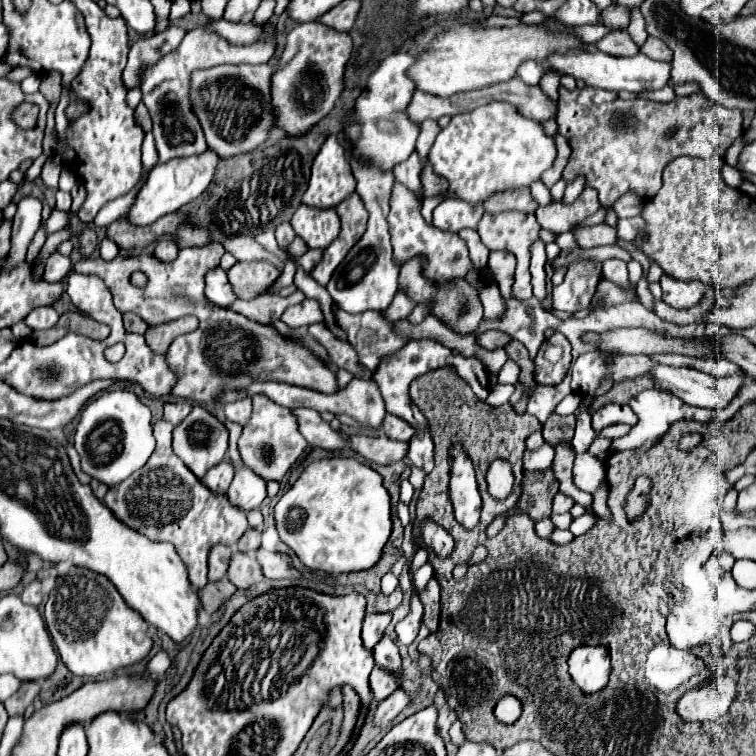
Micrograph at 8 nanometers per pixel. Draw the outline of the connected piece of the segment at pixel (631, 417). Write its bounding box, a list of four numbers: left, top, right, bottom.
[592,403,638,433]

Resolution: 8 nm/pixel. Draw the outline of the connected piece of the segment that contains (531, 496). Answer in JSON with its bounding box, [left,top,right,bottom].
[510,467,560,521]

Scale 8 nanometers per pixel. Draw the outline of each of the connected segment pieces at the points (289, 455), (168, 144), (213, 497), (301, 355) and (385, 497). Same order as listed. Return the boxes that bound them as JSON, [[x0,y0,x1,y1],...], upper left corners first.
[[238,397,308,481],[142,21,276,163],[102,419,248,589],[74,242,340,403],[274,457,392,575]]

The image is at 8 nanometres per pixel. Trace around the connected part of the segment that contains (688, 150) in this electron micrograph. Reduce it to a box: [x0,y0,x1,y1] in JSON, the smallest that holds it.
[556,87,742,207]

